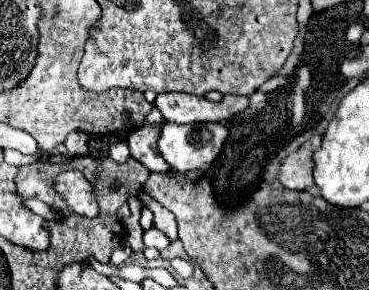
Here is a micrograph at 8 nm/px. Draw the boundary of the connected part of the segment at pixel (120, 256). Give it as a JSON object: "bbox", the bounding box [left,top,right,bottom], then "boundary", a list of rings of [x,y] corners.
{"bbox":[110,244,132,266],"boundary":[[[121,244],[111,255],[110,262],[118,266],[124,263],[132,254],[131,247],[127,244]]]}

